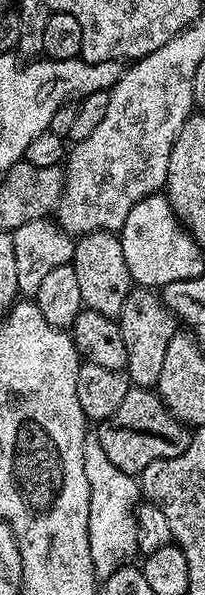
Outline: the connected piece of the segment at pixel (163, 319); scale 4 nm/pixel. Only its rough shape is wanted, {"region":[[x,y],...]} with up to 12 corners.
{"region":[[152,288],[118,319],[132,386],[155,387],[178,322]]}

